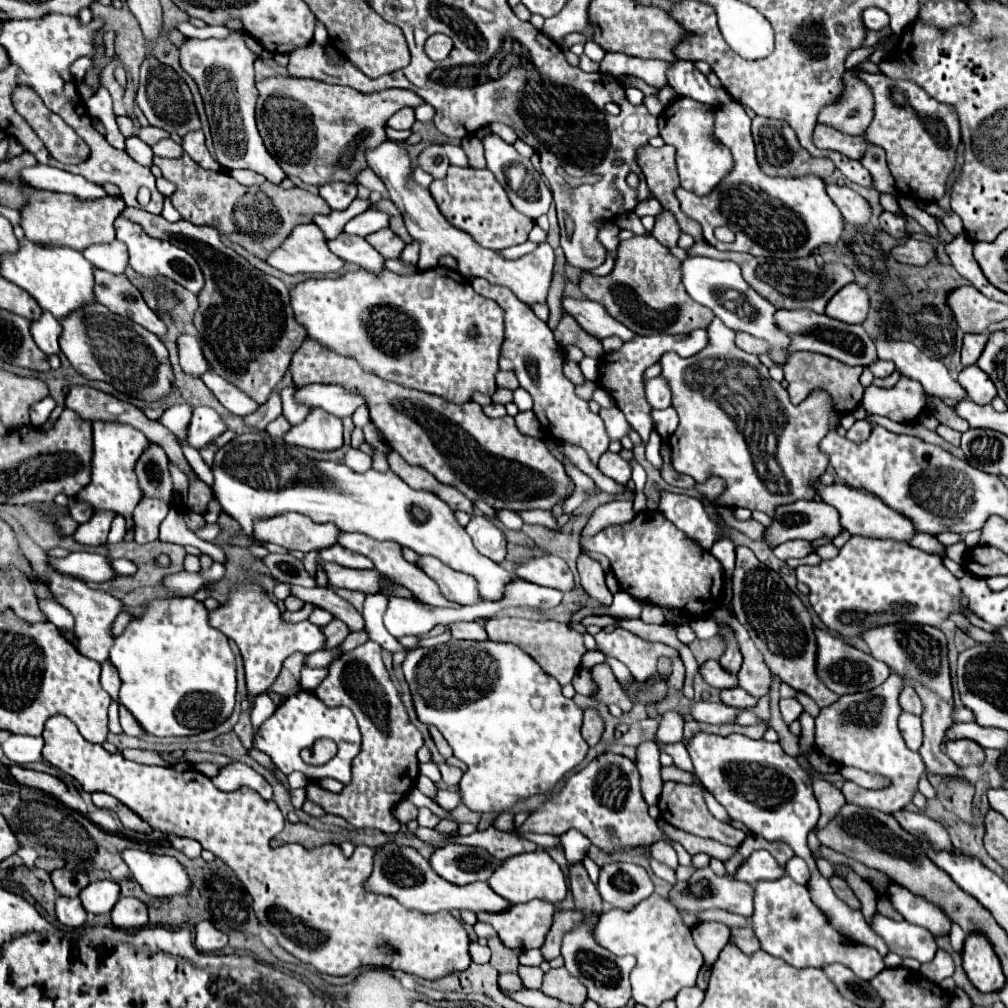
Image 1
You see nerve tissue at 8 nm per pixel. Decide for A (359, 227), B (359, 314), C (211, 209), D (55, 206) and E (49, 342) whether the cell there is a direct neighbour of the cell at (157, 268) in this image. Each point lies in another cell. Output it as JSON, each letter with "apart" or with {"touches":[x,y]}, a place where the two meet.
{"A":"apart","B":"apart","C":"apart","D":{"touches":[113,227]},"E":"apart"}

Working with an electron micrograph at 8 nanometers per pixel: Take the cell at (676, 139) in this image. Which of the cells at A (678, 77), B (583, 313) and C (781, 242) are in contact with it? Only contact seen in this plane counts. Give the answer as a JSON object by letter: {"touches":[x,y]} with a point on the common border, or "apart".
{"A":{"touches":[696,100]},"B":"apart","C":{"touches":[730,169]}}

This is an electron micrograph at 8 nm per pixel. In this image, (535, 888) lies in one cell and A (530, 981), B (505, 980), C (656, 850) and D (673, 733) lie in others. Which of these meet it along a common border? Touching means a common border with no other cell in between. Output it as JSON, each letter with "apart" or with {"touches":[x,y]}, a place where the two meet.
{"A":"apart","B":"apart","C":"apart","D":"apart"}

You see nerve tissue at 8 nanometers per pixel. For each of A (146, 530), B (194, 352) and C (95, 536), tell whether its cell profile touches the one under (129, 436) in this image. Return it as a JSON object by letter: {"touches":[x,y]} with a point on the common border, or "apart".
{"A":{"touches":[132,512]},"B":"apart","C":{"touches":[105,510]}}

